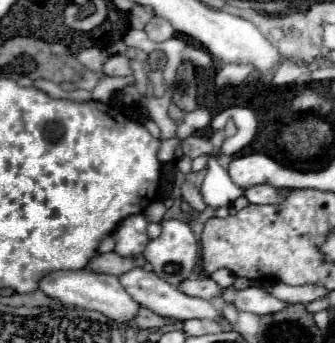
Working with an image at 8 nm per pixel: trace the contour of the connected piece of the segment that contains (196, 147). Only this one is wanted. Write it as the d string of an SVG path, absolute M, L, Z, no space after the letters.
M214 134L210 140L198 138L198 136L188 136L182 140L182 150L186 156L196 158L200 154L220 154L220 144L224 142L224 134Z

